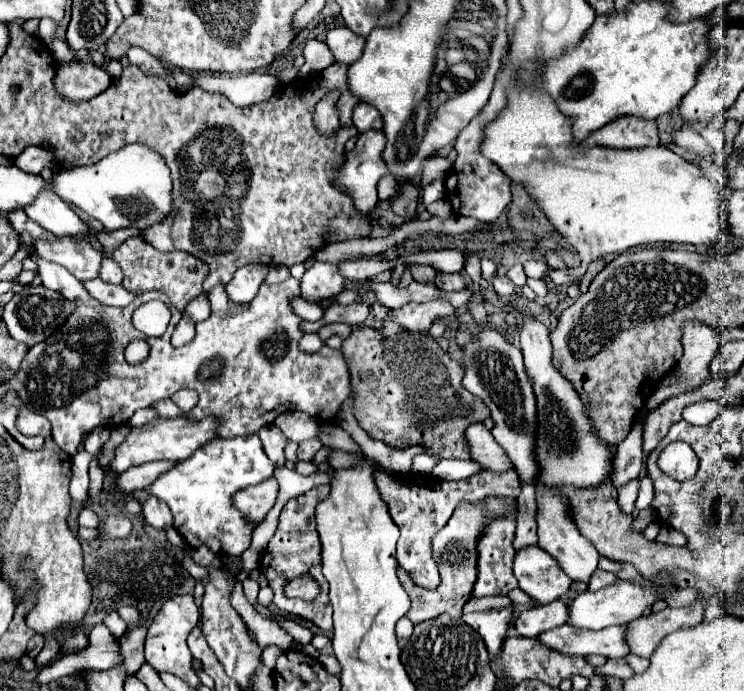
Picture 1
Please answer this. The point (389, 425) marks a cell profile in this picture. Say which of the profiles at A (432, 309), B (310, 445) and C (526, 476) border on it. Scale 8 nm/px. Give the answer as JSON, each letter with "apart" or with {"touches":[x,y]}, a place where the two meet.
{"A":{"touches":[399,334]},"B":"apart","C":{"touches":[471,392]}}

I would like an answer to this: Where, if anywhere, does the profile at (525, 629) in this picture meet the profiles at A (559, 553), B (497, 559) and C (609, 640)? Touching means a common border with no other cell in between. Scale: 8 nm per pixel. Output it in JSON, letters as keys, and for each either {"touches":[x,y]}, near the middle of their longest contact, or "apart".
{"A":"apart","B":"apart","C":{"touches":[551,629]}}

